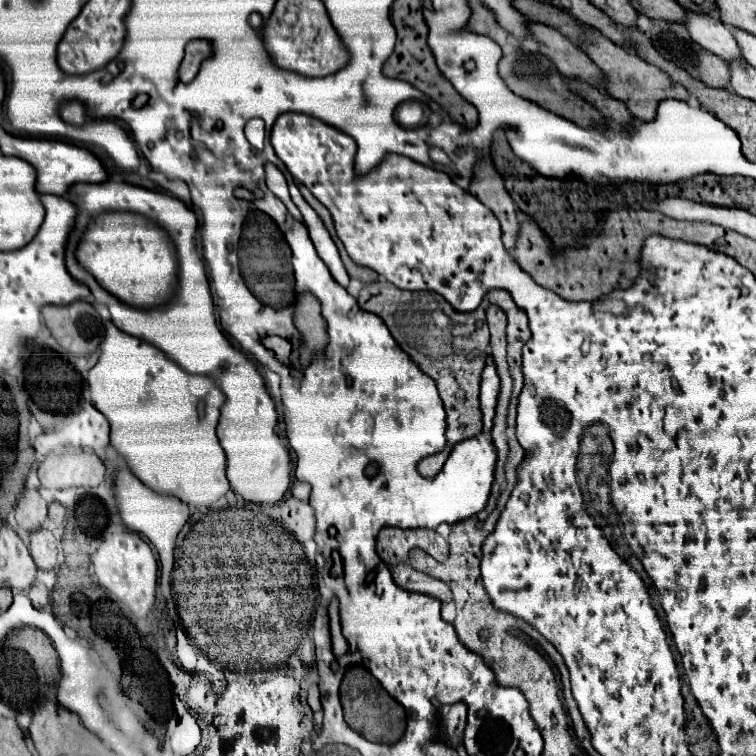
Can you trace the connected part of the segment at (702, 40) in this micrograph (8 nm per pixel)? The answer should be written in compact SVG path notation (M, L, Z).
M686 10L684 26L688 28L692 40L704 50L720 56L726 62L740 58L740 50L730 28L716 18L710 18L710 14L688 14Z

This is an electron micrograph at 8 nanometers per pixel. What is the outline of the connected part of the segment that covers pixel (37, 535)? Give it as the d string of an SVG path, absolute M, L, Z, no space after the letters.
M38 528L30 532L30 554L38 568L50 570L56 564L56 542L54 534L46 528Z

